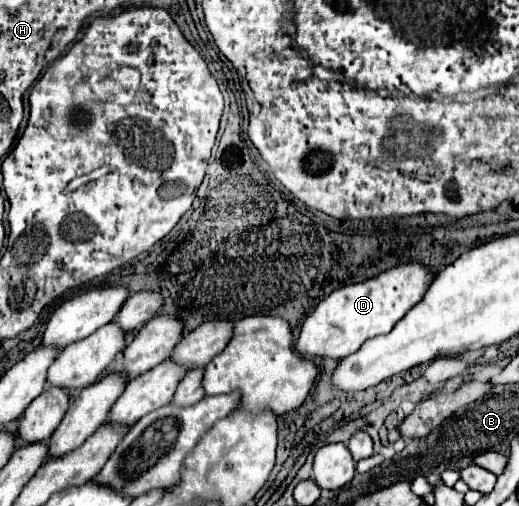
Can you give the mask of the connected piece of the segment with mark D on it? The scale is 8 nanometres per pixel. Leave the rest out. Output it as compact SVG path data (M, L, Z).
M408 263L388 269L374 279L336 289L326 299L322 299L316 309L306 317L300 337L296 341L296 351L304 357L318 355L344 359L346 355L356 353L364 341L388 333L424 297L428 285L428 267Z

